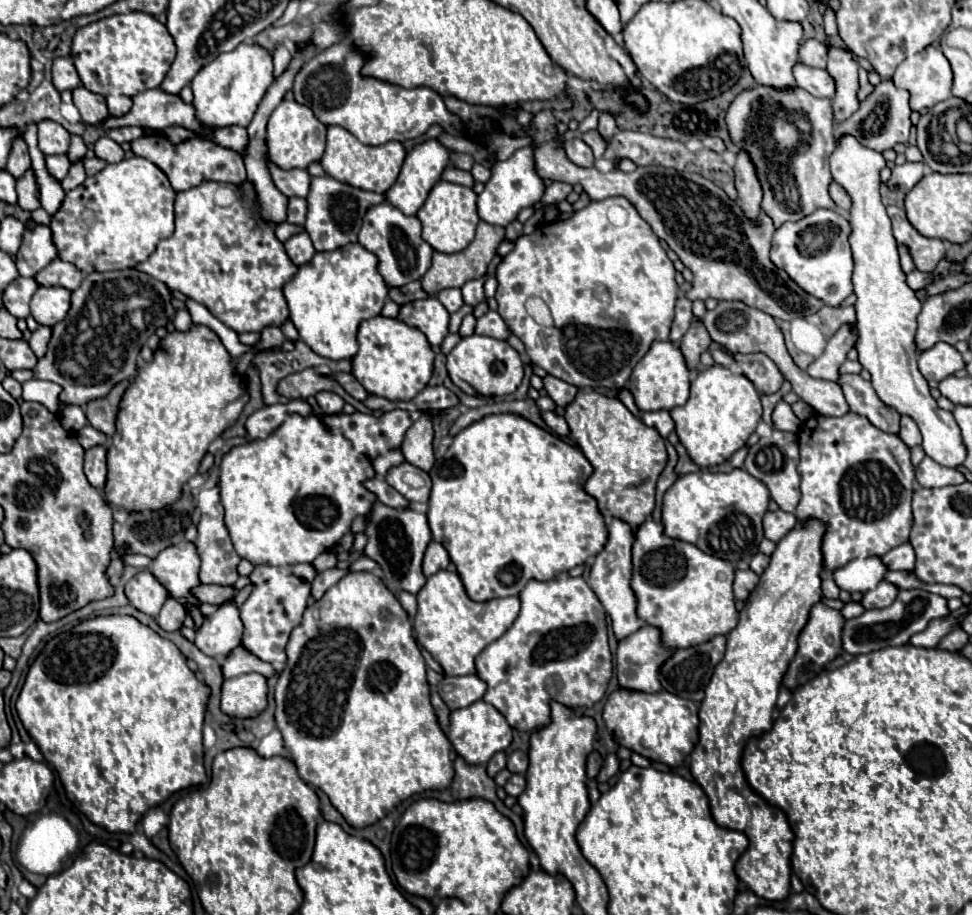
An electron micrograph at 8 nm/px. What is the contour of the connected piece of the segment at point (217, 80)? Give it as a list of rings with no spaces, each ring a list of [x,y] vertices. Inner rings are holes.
[[[240,44],[238,48],[224,52],[210,64],[206,64],[192,80],[196,118],[212,128],[226,126],[248,126],[262,96],[274,82],[272,76],[272,54],[256,44]]]

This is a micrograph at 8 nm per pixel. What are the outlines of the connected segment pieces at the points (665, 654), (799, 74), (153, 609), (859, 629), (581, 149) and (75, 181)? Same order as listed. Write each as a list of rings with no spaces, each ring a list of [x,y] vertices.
[[[642,626],[638,632],[628,636],[626,640],[618,642],[616,650],[616,676],[618,684],[624,690],[638,690],[638,692],[660,692],[662,686],[658,682],[658,668],[672,656],[672,650],[666,650],[660,640],[660,630],[654,626]]]
[[[796,64],[794,66],[794,78],[796,78],[798,88],[810,92],[812,96],[828,98],[828,100],[834,98],[834,80],[830,78],[830,74],[826,70]]]
[[[146,570],[146,572],[140,572],[136,574],[126,586],[124,586],[124,592],[126,592],[126,598],[128,602],[148,614],[148,616],[158,616],[164,600],[168,598],[168,592],[166,588]]]
[[[920,588],[900,590],[894,604],[890,604],[886,608],[866,610],[862,616],[848,620],[844,624],[842,646],[844,646],[844,652],[848,652],[848,654],[866,654],[866,652],[882,650],[888,646],[902,646],[910,640],[910,636],[926,630],[930,620],[946,618],[948,614],[950,614],[950,608],[948,608],[946,598],[926,592],[926,590],[920,590]]]
[[[574,138],[574,140],[570,140],[570,142],[564,142],[562,146],[564,146],[564,150],[566,150],[568,160],[572,160],[574,164],[584,166],[584,168],[594,166],[592,150],[590,150],[590,146],[588,146],[588,144],[584,144],[584,140],[582,140],[582,138]]]
[[[78,160],[78,162],[74,162],[74,164],[70,166],[70,172],[68,172],[68,176],[62,180],[62,188],[68,192],[68,190],[76,188],[78,184],[82,184],[84,180],[86,180],[84,164],[82,164],[82,160]]]

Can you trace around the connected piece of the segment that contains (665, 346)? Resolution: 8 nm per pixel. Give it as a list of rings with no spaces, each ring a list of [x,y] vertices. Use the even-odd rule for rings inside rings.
[[[654,342],[648,354],[634,366],[632,376],[628,380],[628,390],[632,392],[640,412],[672,410],[676,406],[686,404],[688,400],[688,392],[690,392],[688,376],[690,372],[682,352],[676,346],[672,346],[672,342]]]

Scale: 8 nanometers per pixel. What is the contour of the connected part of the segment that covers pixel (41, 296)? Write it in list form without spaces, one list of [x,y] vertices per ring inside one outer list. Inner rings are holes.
[[[40,286],[32,296],[30,310],[40,326],[54,326],[66,318],[70,310],[70,292],[58,286]]]

